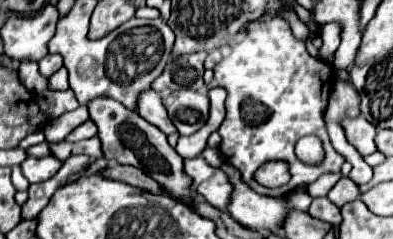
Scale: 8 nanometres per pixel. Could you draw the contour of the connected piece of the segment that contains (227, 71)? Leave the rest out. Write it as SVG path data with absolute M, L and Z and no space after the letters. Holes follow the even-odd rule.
M278 16L248 24L246 38L232 46L230 54L216 64L214 80L208 84L208 90L220 86L228 92L226 118L218 128L218 134L222 136L220 152L226 162L240 170L242 180L254 192L264 196L284 196L294 188L306 188L326 172L340 172L344 158L332 148L324 124L332 74L332 66L312 58L306 50L306 42L294 38L288 22ZM306 134L316 134L322 140L326 158L320 166L306 166L294 156L294 144ZM278 160L290 166L290 182L280 188L260 186L254 178L256 170L266 162Z

